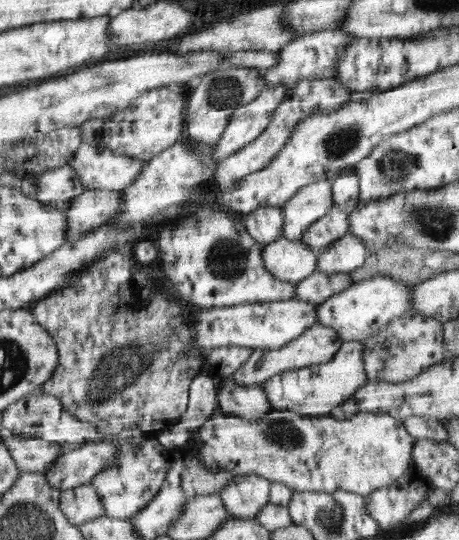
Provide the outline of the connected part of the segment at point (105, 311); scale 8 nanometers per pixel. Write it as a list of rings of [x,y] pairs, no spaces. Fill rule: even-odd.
[[[131,250],[108,252],[100,260],[90,264],[88,268],[83,268],[83,270],[74,274],[60,289],[53,291],[48,297],[39,300],[30,307],[33,315],[37,317],[38,323],[46,328],[46,331],[56,340],[58,351],[61,354],[57,371],[54,372],[54,376],[50,380],[42,384],[39,393],[56,397],[58,401],[62,401],[64,409],[70,411],[78,420],[94,423],[98,427],[98,431],[106,435],[114,435],[118,439],[121,439],[123,435],[130,433],[133,429],[138,429],[140,432],[146,432],[147,435],[150,435],[154,432],[159,433],[161,430],[177,423],[189,408],[189,387],[192,386],[190,380],[194,379],[194,376],[182,376],[184,372],[180,372],[180,370],[198,370],[198,362],[194,362],[197,357],[187,354],[192,334],[192,324],[189,316],[192,315],[191,309],[194,308],[184,302],[169,302],[160,290],[153,292],[151,289],[147,289],[151,296],[140,300],[140,297],[137,296],[138,288],[131,280],[131,270],[133,270],[134,265],[135,259]]]

